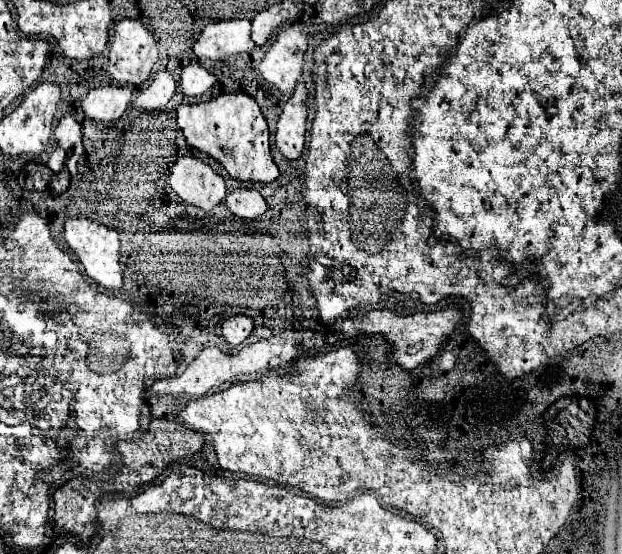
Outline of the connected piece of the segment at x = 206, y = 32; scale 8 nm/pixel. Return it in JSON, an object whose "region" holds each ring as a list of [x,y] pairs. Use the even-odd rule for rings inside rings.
{"region":[[[247,18],[211,22],[201,30],[193,54],[197,58],[223,60],[231,54],[251,52],[255,48],[255,42],[251,40],[249,32],[251,32],[251,20]]]}

